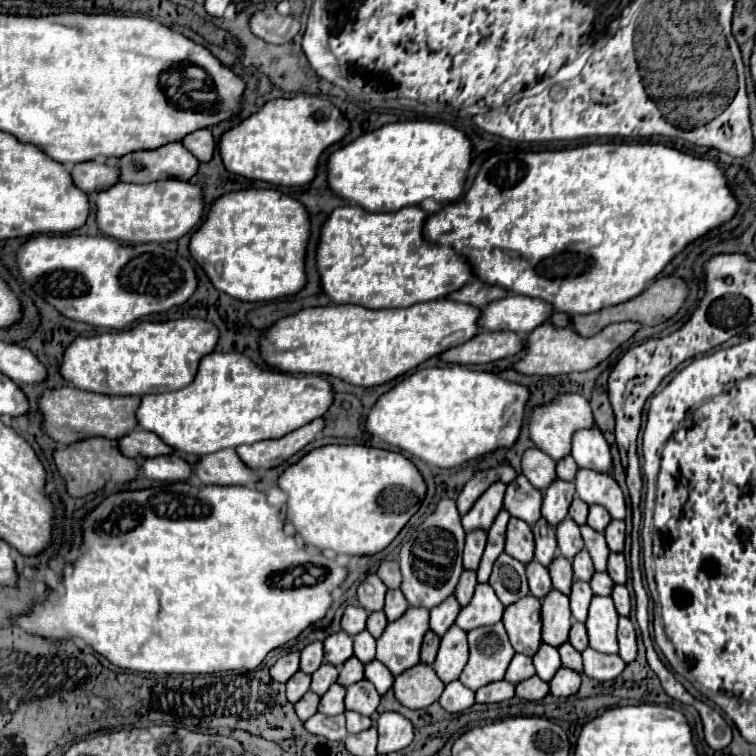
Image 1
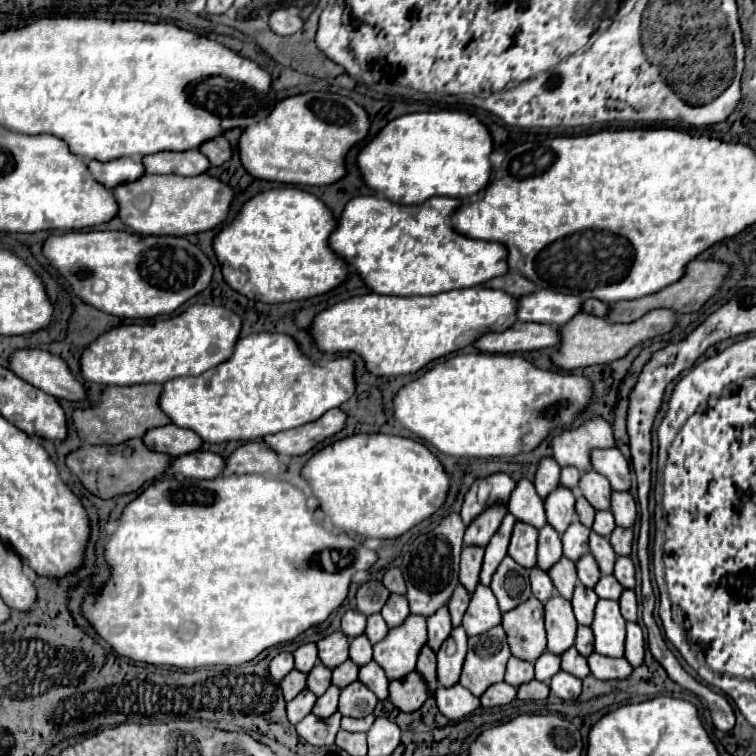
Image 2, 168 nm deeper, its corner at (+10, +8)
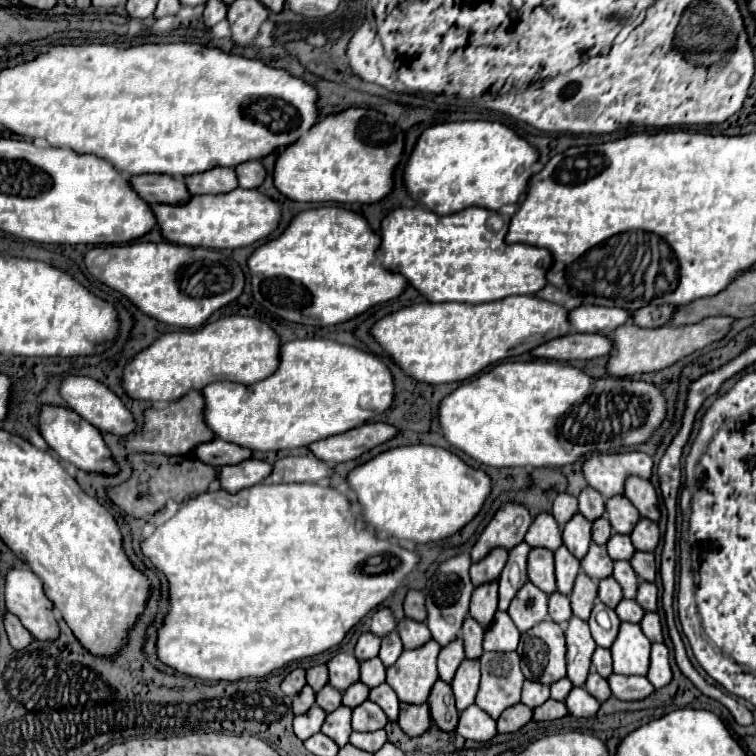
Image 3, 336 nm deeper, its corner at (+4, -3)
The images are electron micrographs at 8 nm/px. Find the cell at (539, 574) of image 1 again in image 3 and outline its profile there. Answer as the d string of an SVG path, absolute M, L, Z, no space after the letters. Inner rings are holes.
M554 592L554 594L550 596L548 608L550 608L550 618L552 618L556 624L562 624L562 626L564 626L564 624L572 618L570 600L568 600L568 596L562 596L560 592Z

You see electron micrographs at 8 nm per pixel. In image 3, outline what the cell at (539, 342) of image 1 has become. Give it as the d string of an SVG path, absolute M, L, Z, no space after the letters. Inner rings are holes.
M714 316L706 318L698 324L688 324L688 326L662 326L662 328L642 328L636 324L626 324L626 328L618 328L610 338L614 340L614 352L608 358L608 372L612 376L634 376L634 374L644 374L644 372L658 372L664 370L678 360L694 354L696 350L722 340L728 332L730 326L736 322L736 318L730 316Z

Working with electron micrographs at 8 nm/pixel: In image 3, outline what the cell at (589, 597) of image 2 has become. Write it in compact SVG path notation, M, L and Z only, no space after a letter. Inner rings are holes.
M608 608L608 616L612 620L612 630L604 630L598 622L596 622L596 616L592 614L588 624L590 624L590 630L592 630L592 638L596 640L596 644L600 648L610 648L618 636L618 628L620 628L620 618L616 616L616 612L612 608Z

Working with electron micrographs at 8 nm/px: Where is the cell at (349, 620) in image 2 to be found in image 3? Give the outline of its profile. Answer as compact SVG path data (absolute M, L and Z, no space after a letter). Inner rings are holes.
M366 632L360 636L358 644L356 644L356 650L354 650L354 656L364 662L364 660L370 660L370 658L376 658L380 652L380 638Z

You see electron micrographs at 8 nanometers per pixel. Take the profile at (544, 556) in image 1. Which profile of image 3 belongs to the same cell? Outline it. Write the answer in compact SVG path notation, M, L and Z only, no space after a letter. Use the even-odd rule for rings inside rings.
M564 546L558 548L558 552L554 552L554 560L556 560L556 584L558 584L558 592L570 596L574 580L576 580L578 570L580 570L580 562Z

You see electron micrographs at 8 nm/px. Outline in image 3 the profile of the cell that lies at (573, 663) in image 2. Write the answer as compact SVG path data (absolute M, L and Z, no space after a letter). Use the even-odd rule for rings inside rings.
M592 672L590 676L588 676L588 680L586 680L586 686L584 686L596 700L600 700L600 702L606 702L610 696L612 696L612 692L610 692L610 684L608 684L608 680L606 678L602 678L602 676L598 676L596 672Z

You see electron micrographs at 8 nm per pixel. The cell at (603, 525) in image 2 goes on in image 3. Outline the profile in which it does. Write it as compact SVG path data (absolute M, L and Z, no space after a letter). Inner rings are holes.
M614 534L610 538L610 544L606 544L606 548L608 548L608 554L612 560L632 560L632 556L636 554L632 540L622 534Z

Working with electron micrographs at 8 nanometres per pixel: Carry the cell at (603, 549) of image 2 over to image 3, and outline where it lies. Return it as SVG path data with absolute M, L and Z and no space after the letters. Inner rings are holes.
M618 560L614 564L614 580L618 580L618 584L622 586L624 590L624 598L636 598L636 592L638 592L638 576L636 572L632 570L630 562L624 562L624 560Z

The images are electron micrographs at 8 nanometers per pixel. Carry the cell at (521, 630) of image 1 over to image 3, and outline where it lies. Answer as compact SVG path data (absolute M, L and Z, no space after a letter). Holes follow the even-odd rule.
M544 620L544 624L538 624L534 630L524 632L516 652L520 654L522 672L526 680L550 686L566 676L566 636L564 636L564 628L554 624L552 620Z

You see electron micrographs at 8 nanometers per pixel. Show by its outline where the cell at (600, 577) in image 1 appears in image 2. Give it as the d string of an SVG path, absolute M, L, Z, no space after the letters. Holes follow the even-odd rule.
M602 575L598 579L598 583L594 585L596 595L604 597L604 599L616 599L616 597L620 597L620 589L622 589L622 585L612 575Z

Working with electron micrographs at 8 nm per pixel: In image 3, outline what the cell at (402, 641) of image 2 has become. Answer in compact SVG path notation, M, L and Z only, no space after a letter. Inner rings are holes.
M430 640L416 650L404 650L398 664L386 670L386 682L398 694L400 702L406 704L426 704L434 682L438 680L436 658L440 644Z

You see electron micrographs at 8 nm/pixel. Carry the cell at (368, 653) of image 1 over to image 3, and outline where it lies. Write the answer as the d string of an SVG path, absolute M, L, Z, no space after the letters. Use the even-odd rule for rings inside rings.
M380 658L366 660L360 664L360 680L368 688L376 688L378 684L386 682L386 666L380 662Z

